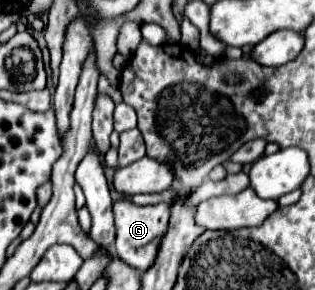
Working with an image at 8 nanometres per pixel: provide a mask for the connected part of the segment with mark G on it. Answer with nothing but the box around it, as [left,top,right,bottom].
[113,199,169,271]

